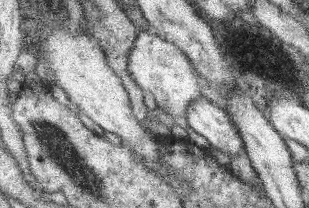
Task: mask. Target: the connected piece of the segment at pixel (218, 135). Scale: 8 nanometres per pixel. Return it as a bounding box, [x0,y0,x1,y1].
[185,97,245,157]

